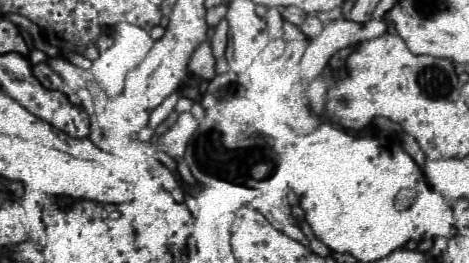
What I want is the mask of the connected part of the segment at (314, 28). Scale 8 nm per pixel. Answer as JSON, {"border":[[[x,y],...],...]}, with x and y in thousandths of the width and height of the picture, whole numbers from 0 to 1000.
{"border":[[[657,65],[640,103],[635,103],[648,133],[652,133],[652,148],[657,156],[665,156],[670,141],[678,141],[682,133],[682,118],[687,118],[687,95],[682,95],[682,80],[678,72],[665,72],[665,65]]]}

